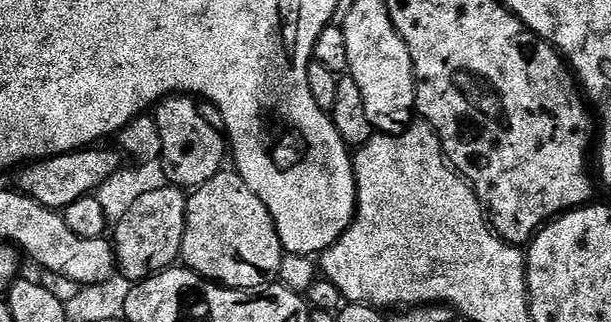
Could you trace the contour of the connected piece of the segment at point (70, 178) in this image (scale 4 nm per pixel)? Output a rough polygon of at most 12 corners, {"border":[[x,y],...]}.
{"border":[[74,150],[23,165],[22,193],[64,211],[124,166],[123,155]]}

